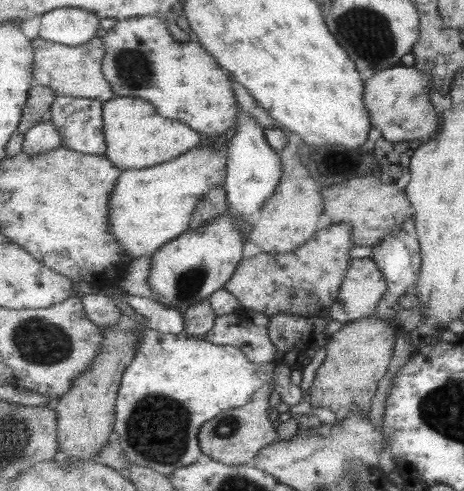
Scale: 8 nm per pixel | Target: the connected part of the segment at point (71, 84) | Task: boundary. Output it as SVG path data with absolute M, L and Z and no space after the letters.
M37 37L33 40L35 46L35 61L33 74L35 83L41 86L51 86L58 96L77 96L100 100L103 104L116 98L112 84L105 78L103 59L106 46L103 38L93 38L87 44L71 47L57 44Z

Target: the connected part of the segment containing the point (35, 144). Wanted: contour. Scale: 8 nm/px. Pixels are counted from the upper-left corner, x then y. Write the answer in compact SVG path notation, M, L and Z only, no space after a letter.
M45 119L25 133L23 152L45 154L63 146L63 139L61 139L57 125Z

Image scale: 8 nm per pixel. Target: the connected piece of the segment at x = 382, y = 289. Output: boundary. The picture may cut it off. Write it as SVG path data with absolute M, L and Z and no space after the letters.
M369 257L354 258L329 316L346 324L375 315L387 291L388 282L376 262Z

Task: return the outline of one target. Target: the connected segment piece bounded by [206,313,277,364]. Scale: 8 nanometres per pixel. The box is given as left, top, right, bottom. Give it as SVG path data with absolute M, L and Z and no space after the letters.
M239 314L219 316L206 340L239 347L251 362L257 364L276 361L277 345L271 340L269 326L255 325L251 318L245 325L245 318Z

